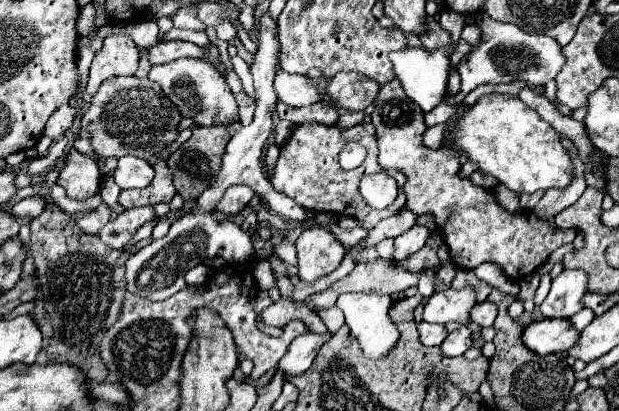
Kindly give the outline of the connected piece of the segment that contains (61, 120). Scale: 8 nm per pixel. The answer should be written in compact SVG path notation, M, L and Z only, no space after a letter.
M63 105L59 107L47 121L45 125L45 135L53 141L57 141L67 129L71 129L73 125L73 119L75 119L75 109L71 105Z

